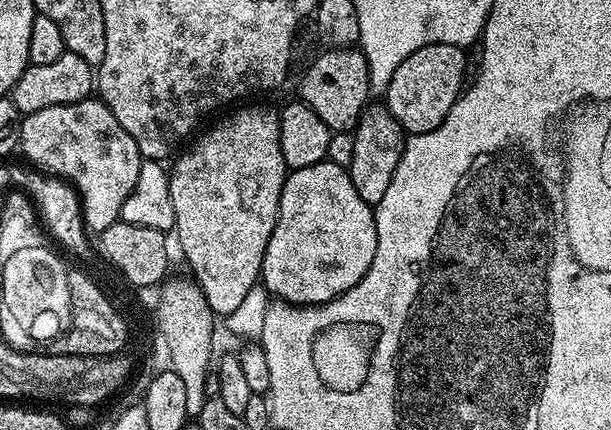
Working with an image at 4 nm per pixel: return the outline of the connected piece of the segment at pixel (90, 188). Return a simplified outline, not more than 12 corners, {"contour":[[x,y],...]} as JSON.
{"contour":[[96,97],[23,116],[18,151],[76,188],[92,233],[142,162]]}

